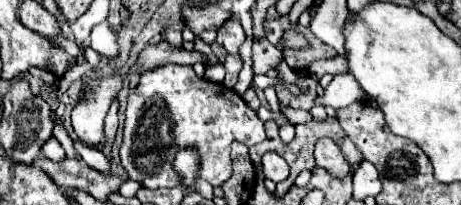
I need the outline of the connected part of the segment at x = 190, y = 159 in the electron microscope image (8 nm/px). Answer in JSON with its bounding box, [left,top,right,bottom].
[175,149,197,187]

